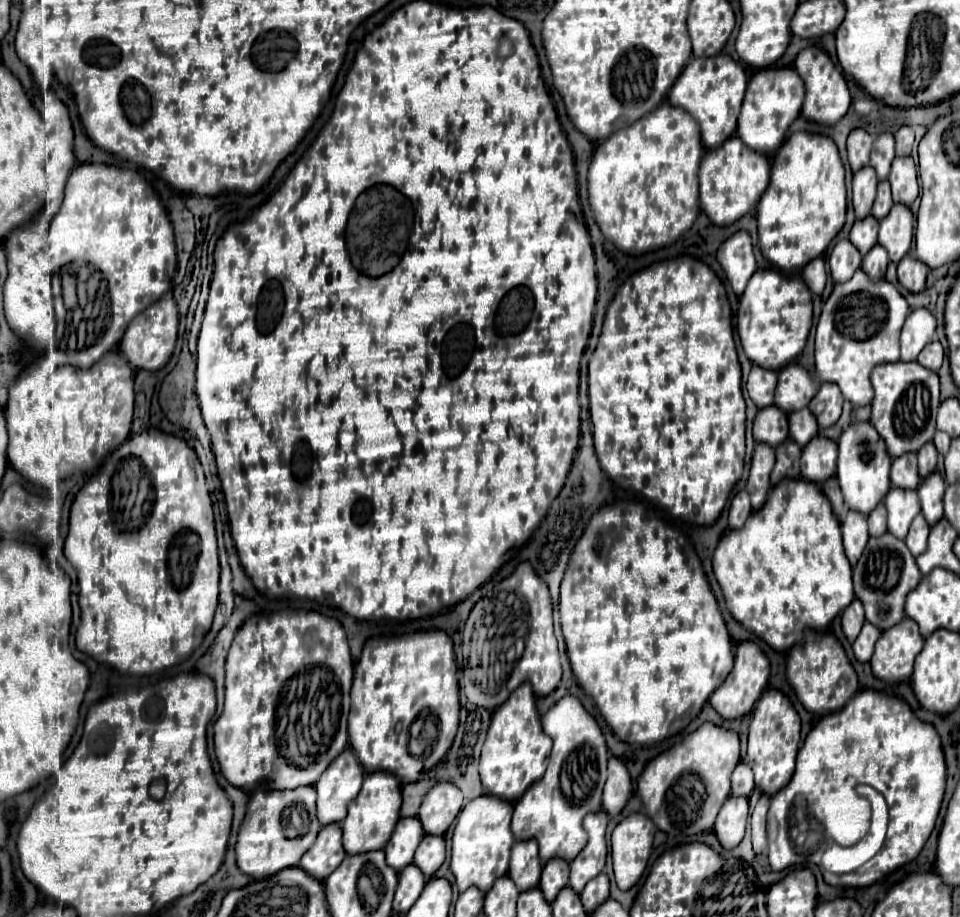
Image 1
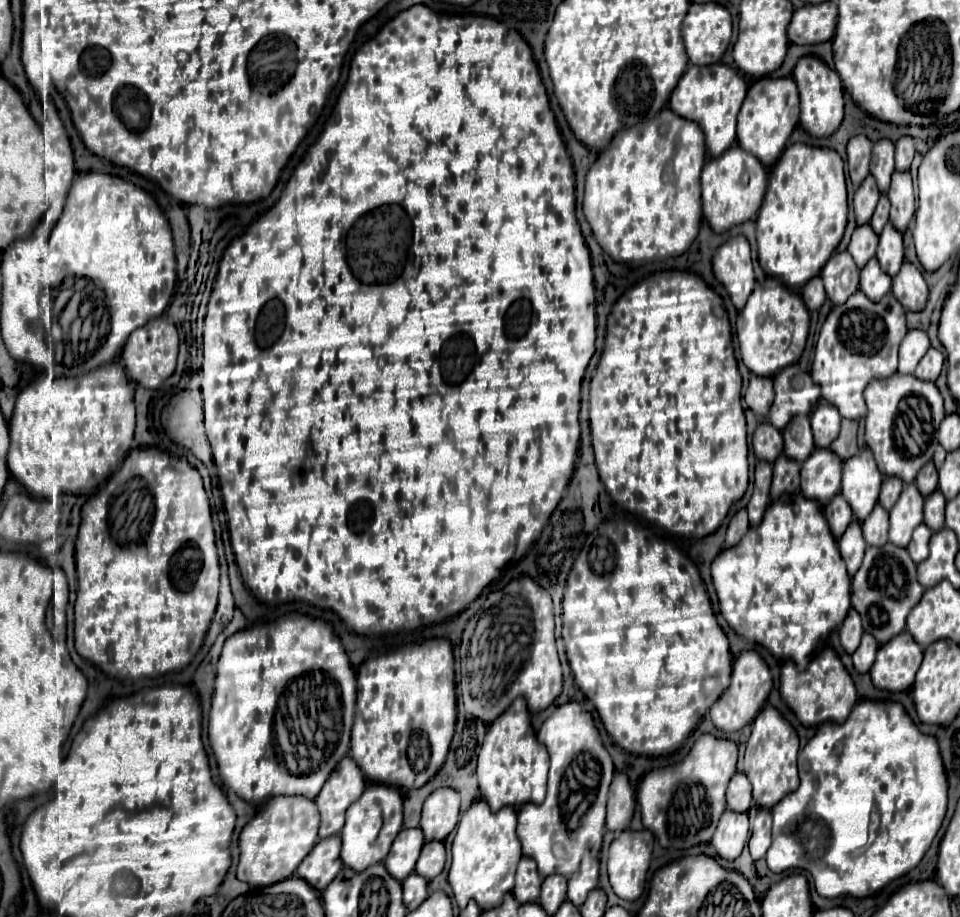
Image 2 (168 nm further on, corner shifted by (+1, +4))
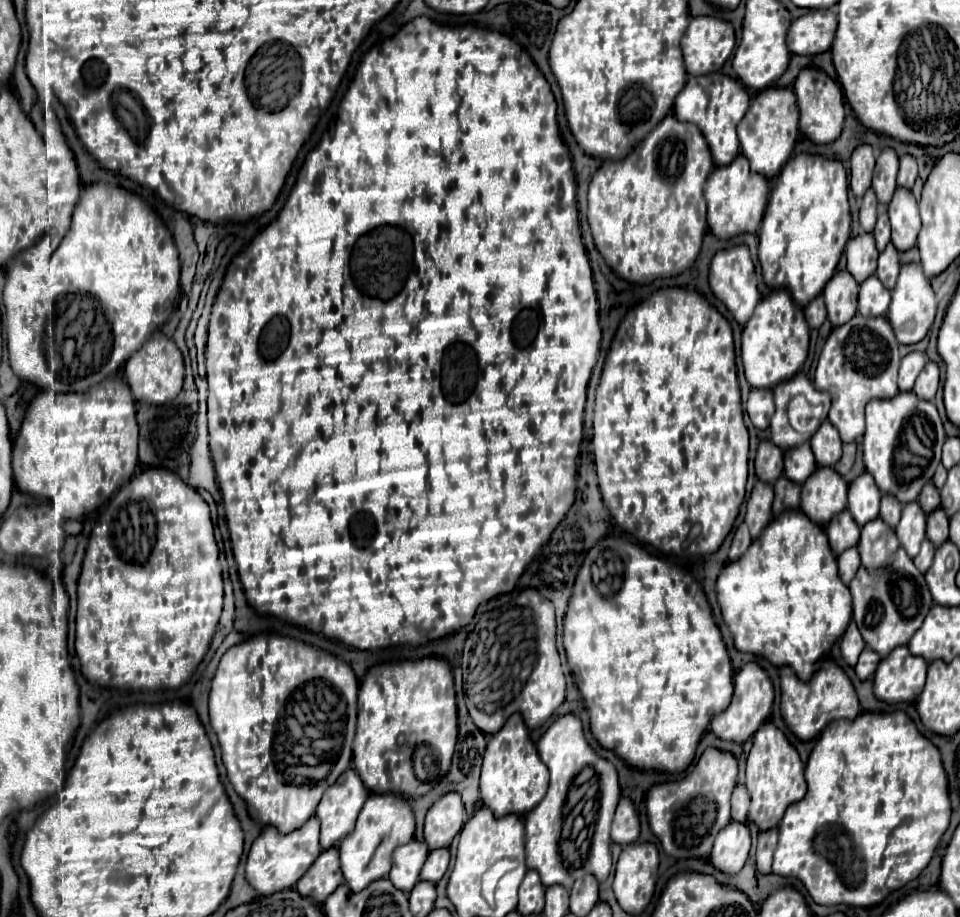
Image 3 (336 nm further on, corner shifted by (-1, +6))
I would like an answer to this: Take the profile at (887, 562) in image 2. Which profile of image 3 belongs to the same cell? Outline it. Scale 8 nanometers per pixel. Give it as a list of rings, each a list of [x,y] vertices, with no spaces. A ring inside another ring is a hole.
[[[902,548],[896,552],[896,558],[888,570],[880,570],[880,574],[868,574],[864,568],[860,568],[848,588],[854,600],[854,622],[866,646],[878,652],[882,658],[886,658],[894,648],[906,646],[910,642],[912,634],[922,626],[934,604],[924,582],[924,574],[916,570],[912,558],[908,558]]]

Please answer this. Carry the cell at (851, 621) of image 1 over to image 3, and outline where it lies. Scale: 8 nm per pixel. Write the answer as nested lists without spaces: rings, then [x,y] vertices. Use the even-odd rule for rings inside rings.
[[[850,622],[850,626],[848,626],[846,634],[844,634],[842,642],[840,642],[840,650],[842,650],[842,656],[844,656],[846,664],[848,664],[848,666],[856,666],[858,656],[860,656],[860,652],[862,652],[864,648],[866,648],[864,638],[860,636],[860,632],[858,632],[856,624],[854,624],[854,622]]]

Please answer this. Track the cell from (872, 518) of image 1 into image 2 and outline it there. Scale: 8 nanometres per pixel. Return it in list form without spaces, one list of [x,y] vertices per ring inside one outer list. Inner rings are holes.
[[[876,504],[870,516],[862,522],[862,532],[868,544],[886,544],[888,542],[888,510]]]

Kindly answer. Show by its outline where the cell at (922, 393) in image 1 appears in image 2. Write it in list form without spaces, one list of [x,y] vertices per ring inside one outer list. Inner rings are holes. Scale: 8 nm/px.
[[[896,372],[890,378],[874,378],[866,386],[864,398],[868,404],[866,444],[872,448],[880,472],[888,476],[902,476],[904,482],[912,482],[918,468],[922,468],[926,460],[932,460],[938,446],[936,434],[944,416],[940,390],[930,380]]]

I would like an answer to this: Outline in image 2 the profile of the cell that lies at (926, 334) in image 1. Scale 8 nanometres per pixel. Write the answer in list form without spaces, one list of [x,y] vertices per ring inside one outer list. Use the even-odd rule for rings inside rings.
[[[920,328],[908,330],[908,334],[904,336],[904,340],[900,344],[898,372],[914,374],[914,368],[916,368],[918,360],[926,354],[928,348],[930,348],[930,340],[928,340],[928,334],[924,330],[920,330]]]

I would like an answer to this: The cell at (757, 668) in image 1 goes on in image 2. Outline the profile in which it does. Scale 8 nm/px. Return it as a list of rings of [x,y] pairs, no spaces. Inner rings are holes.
[[[754,650],[742,652],[734,660],[730,686],[724,690],[724,694],[710,708],[710,718],[712,718],[714,726],[720,728],[722,732],[736,732],[742,726],[746,726],[760,712],[760,708],[764,706],[770,688],[772,688],[772,674],[768,670],[766,662],[760,658],[760,654],[754,652]]]

